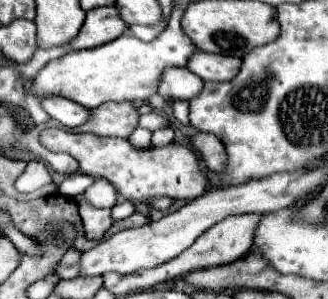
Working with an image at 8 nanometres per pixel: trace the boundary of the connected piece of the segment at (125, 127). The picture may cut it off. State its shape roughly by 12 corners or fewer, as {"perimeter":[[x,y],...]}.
{"perimeter":[[131,101],[103,103],[77,131],[129,137],[139,123]]}

